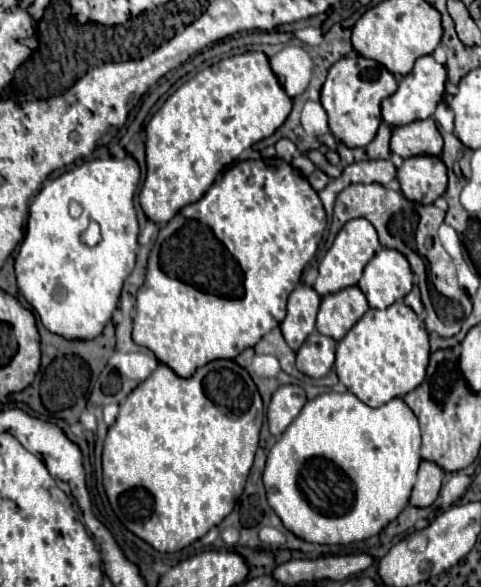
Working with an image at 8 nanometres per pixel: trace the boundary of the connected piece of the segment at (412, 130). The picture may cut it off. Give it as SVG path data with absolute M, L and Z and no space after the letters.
M433 118L393 128L391 152L401 158L409 158L417 154L441 156L441 148L443 148L443 138Z

